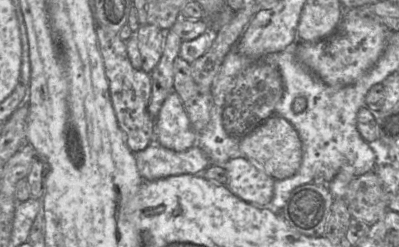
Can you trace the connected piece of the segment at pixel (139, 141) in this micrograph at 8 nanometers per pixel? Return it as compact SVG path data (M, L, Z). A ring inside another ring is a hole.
M99 21L96 24L96 35L118 126L124 134L128 148L133 153L138 152L145 149L155 139L155 119L148 110L151 97L150 74L133 68L127 55L125 42L120 39L118 34L106 28Z

